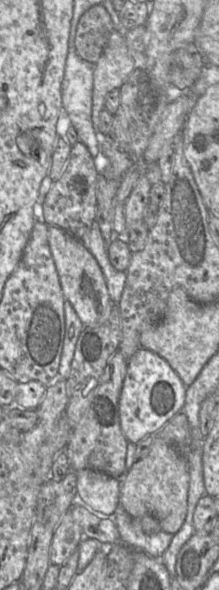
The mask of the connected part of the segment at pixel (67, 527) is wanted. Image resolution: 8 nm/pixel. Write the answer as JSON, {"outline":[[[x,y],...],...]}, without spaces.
{"outline":[[[68,510],[57,526],[50,548],[51,565],[61,566],[76,551],[83,540],[81,527]]]}

